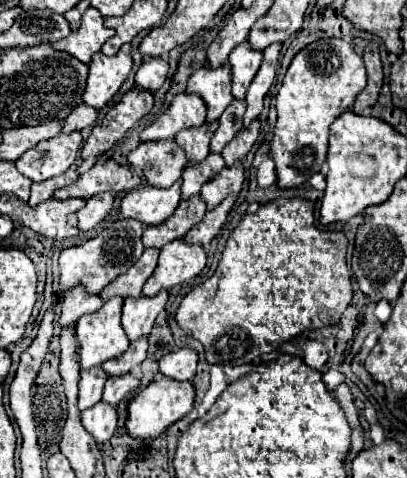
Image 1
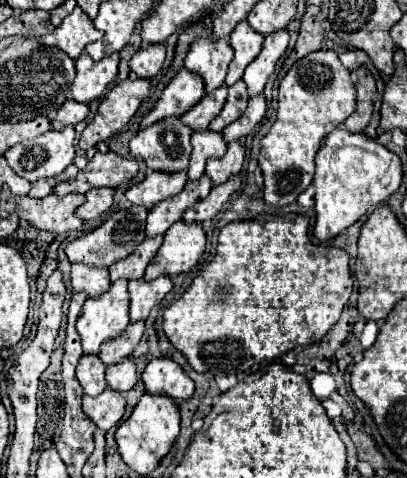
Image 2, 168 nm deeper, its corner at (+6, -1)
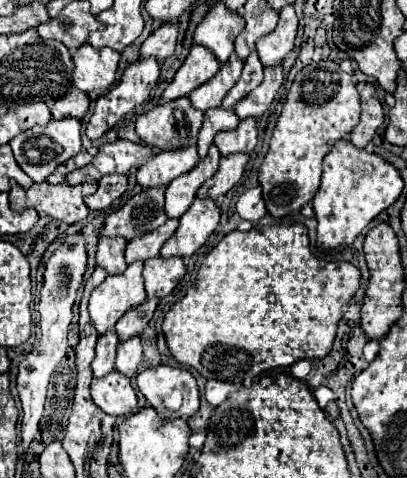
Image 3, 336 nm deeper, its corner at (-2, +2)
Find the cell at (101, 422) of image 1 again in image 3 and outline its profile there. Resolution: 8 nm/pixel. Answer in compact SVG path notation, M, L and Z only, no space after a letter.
M108 373L108 377L92 381L92 401L108 415L124 417L130 415L136 405L136 393L130 385L130 379L120 377L120 373Z

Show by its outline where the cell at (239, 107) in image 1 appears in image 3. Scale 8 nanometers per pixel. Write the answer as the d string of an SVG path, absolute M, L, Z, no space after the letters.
M252 53L252 57L248 57L248 61L244 63L244 71L240 81L230 89L228 97L222 101L224 109L234 109L238 105L238 101L242 101L252 89L256 89L262 81L262 65L260 59L256 57L256 53Z

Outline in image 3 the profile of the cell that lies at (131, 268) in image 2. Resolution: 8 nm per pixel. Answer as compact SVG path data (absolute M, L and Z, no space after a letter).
M168 219L156 233L148 233L148 237L140 237L136 241L130 241L126 247L126 263L132 261L148 261L160 255L160 247L166 243L168 237L174 235L178 229L178 219Z

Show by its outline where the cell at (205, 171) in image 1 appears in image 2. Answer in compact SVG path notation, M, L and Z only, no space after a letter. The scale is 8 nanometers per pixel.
M206 128L204 132L192 134L192 148L194 150L190 156L188 178L198 180L204 174L204 166L210 156L224 156L226 142L222 138L222 132L212 132L210 128Z

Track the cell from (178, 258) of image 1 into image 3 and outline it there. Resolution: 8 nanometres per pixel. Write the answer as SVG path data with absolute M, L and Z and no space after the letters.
M198 199L190 205L190 209L180 217L180 225L176 233L164 243L160 257L190 257L194 255L206 239L214 233L220 223L220 209L214 201Z

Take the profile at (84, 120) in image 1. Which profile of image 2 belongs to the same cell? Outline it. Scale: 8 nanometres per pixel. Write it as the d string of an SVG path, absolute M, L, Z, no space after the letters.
M66 100L60 106L60 112L56 112L56 120L52 120L52 128L60 130L64 126L76 126L88 116L88 106L80 104L76 100Z

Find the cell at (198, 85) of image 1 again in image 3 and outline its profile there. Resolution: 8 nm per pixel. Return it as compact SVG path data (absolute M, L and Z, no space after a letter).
M218 3L212 11L204 17L204 21L194 31L194 43L210 49L220 65L226 65L232 51L236 37L244 31L244 19L238 13L232 13Z

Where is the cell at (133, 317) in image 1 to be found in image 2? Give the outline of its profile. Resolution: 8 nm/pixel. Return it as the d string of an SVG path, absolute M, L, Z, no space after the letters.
M158 276L156 280L130 280L130 322L146 320L150 310L172 290L170 276Z

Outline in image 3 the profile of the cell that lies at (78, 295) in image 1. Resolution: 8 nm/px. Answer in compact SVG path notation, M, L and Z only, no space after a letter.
M120 237L98 241L98 247L96 247L96 267L106 269L108 275L124 273L124 269L126 269L124 249L126 249L126 241L120 241Z

